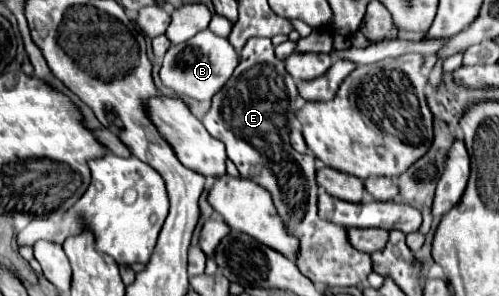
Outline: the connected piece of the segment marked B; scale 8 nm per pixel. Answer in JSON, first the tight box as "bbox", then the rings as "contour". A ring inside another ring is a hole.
{"bbox":[159,30,239,102],"contour":[[[203,30],[185,44],[175,44],[167,50],[163,66],[159,70],[159,78],[163,86],[173,90],[175,94],[209,102],[215,96],[215,92],[223,88],[223,84],[229,80],[237,64],[239,64],[239,54],[231,46],[231,42],[227,38],[215,36],[211,30]]]}

